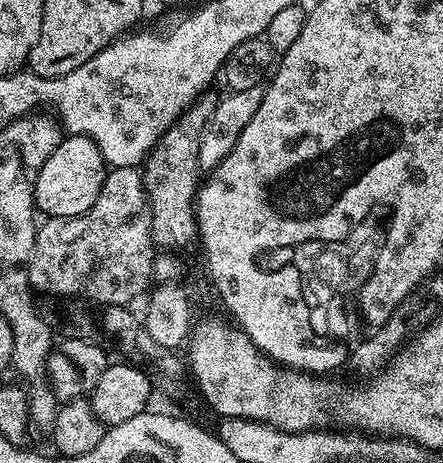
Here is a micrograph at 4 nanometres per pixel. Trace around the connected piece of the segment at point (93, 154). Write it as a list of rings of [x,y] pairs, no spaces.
[[[67,135],[60,138],[53,153],[43,160],[34,176],[36,208],[52,219],[72,219],[83,215],[97,201],[108,170],[101,149],[97,149],[92,139],[84,135]]]

